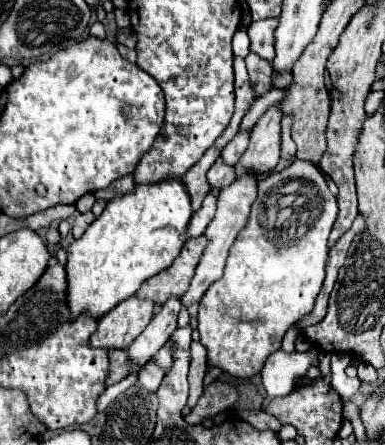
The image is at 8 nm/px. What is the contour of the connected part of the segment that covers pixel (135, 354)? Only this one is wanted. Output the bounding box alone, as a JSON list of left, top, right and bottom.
[127,298,181,372]

